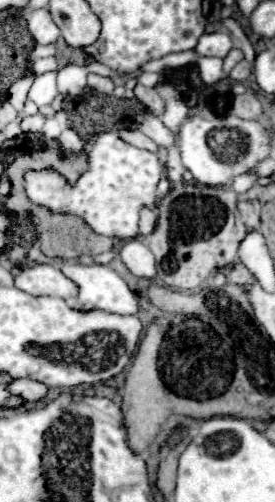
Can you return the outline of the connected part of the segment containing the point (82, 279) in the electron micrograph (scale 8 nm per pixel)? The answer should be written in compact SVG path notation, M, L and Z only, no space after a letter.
M61 261L61 263L57 263L57 269L61 269L61 273L65 273L65 277L69 277L79 287L77 297L75 297L75 309L81 309L81 311L101 309L105 313L117 313L117 315L137 315L139 313L139 301L135 299L135 293L107 265L99 265L99 263L79 265L79 263Z

